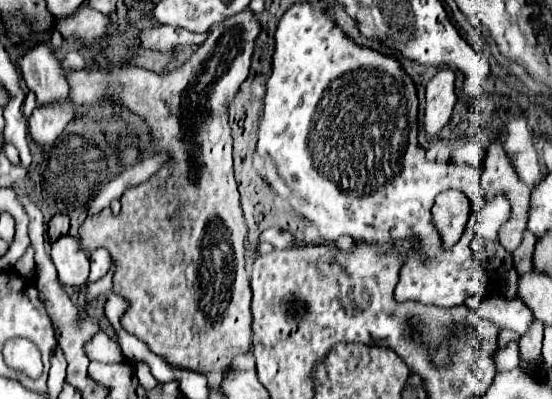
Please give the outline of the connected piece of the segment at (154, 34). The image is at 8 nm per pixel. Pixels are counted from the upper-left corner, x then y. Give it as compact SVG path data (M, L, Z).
M161 26L161 28L149 28L141 32L141 46L153 48L159 52L171 52L175 46L181 44L203 44L207 40L209 32L189 32L185 28L173 28L173 26Z

